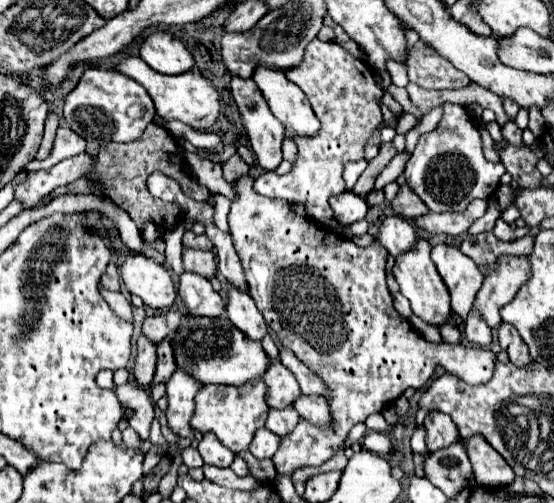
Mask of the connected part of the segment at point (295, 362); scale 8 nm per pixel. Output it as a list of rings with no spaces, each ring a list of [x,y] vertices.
[[[280,346],[280,362],[296,376],[296,382],[300,384],[300,390],[304,394],[318,394],[318,396],[324,396],[326,394],[326,388],[324,388],[324,382],[318,380],[318,376],[314,372],[310,372],[292,352],[288,352],[288,348]]]

